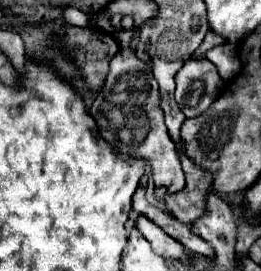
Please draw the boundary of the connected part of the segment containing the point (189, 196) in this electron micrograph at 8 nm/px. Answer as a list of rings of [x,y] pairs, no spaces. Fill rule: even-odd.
[[[181,155],[181,161],[183,161],[183,171],[187,179],[185,189],[175,195],[167,195],[163,193],[163,189],[157,189],[157,197],[165,199],[175,219],[191,225],[205,213],[205,197],[209,193],[207,173],[203,173],[203,169],[195,169],[195,165],[191,165],[191,161],[187,161],[185,155]]]

